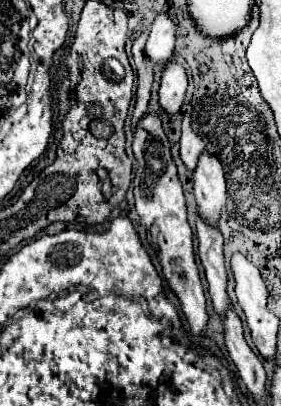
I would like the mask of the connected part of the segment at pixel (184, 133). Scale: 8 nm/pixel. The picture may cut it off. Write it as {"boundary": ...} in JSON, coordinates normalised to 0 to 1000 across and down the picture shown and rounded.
{"boundary":[[[658,278],[658,288],[651,288],[651,313],[644,313],[644,347],[637,347],[637,357],[644,357],[644,397],[658,401],[665,421],[687,426],[694,411],[701,411],[701,397],[708,397],[722,367],[730,367],[730,357],[722,357],[722,347],[680,323],[680,293],[673,293],[665,278]]]}

